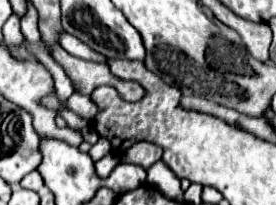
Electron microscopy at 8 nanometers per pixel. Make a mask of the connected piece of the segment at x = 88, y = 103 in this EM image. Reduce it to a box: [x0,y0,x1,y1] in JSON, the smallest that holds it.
[66,94,98,124]

